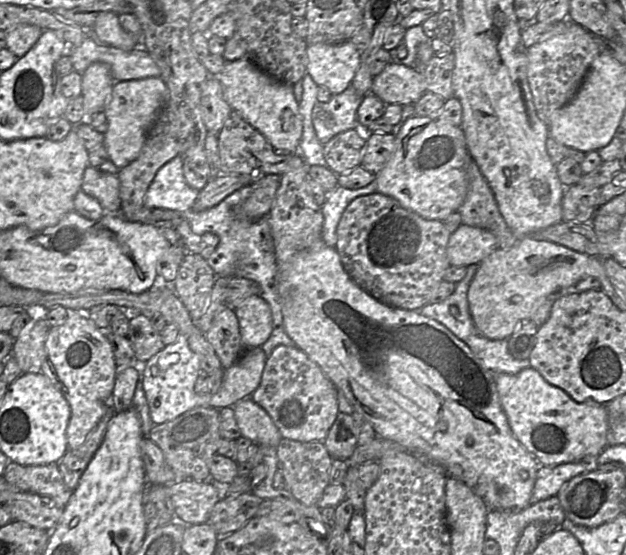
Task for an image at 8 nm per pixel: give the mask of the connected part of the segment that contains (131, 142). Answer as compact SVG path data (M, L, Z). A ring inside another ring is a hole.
M161 77L115 82L104 107L107 130L103 139L109 159L118 169L131 163L139 155L147 134L165 106L168 89Z

